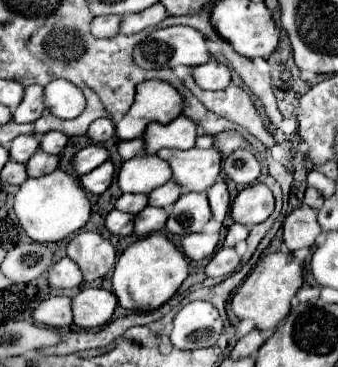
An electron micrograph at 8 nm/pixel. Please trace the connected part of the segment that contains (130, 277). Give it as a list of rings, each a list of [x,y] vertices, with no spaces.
[[[153,233],[131,243],[115,263],[113,271],[113,293],[119,299],[119,305],[129,311],[153,311],[167,303],[181,283],[189,275],[189,261],[183,251],[177,249],[165,235]]]

